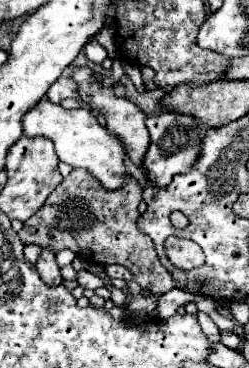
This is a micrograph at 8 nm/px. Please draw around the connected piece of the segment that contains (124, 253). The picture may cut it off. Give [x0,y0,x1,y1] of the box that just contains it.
[19,168,175,294]

